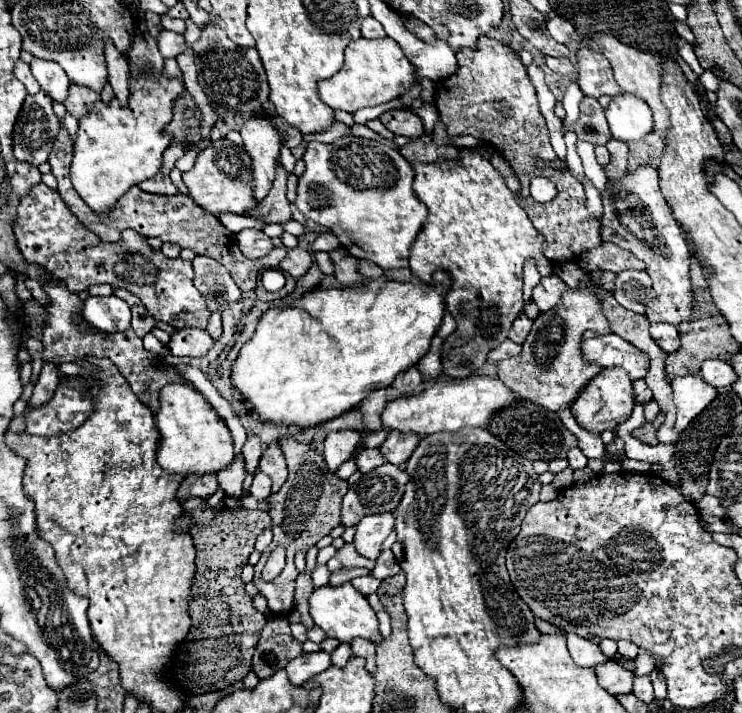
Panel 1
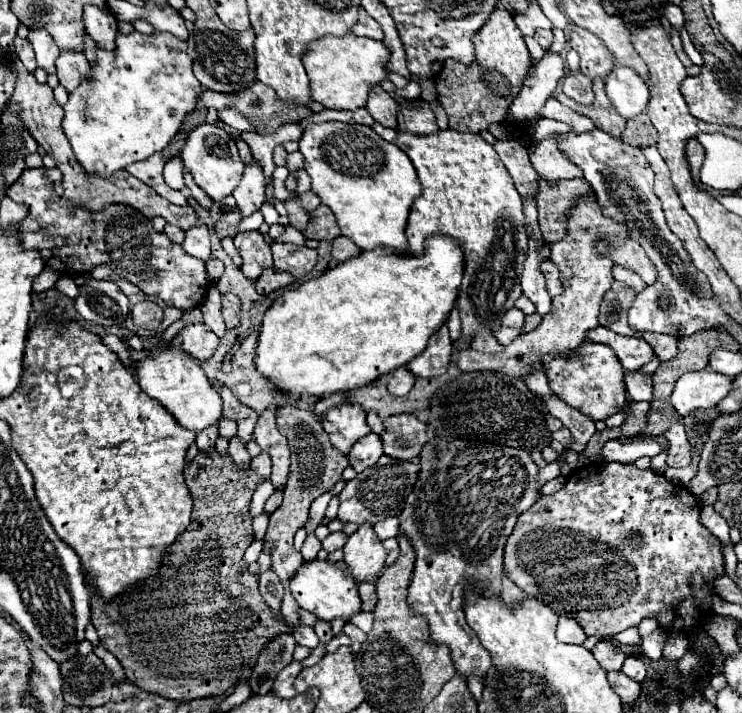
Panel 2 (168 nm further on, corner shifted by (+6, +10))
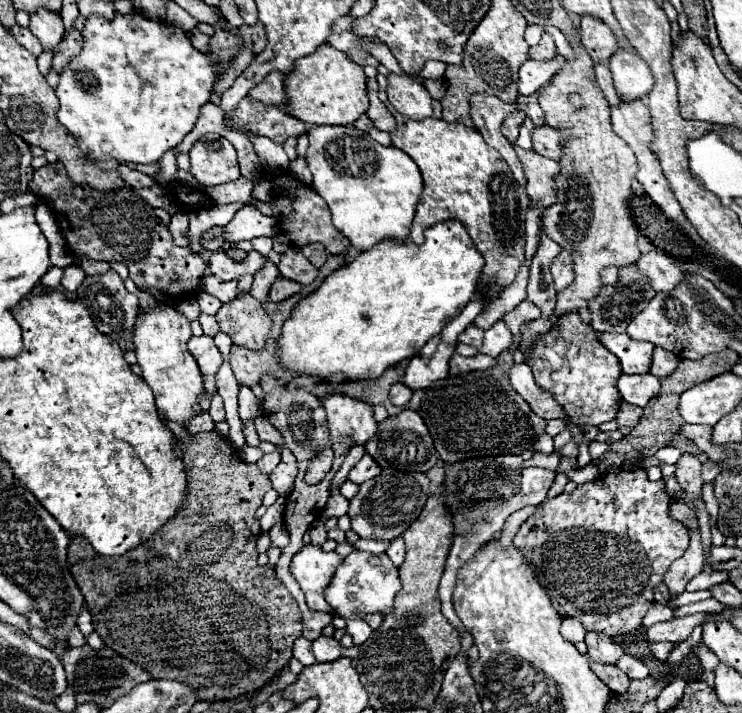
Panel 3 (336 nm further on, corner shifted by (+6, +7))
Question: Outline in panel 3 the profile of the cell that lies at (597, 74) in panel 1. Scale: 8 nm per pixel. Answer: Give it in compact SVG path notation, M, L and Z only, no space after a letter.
M582 16L580 38L582 46L588 50L594 62L608 62L610 56L618 50L614 32L602 20L596 20L596 16Z

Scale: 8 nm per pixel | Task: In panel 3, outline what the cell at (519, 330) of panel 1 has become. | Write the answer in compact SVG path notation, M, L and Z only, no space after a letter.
M500 320L500 322L496 322L492 328L488 328L484 332L484 344L482 344L480 352L496 358L500 352L508 350L510 344L512 344L512 334L510 334L508 326L504 326L502 320Z

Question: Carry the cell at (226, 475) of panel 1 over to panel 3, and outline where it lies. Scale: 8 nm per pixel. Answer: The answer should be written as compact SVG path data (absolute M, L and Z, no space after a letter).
M240 386L240 394L238 394L238 414L240 420L250 420L254 416L262 414L262 408L258 404L260 400L252 394L252 390L248 386Z

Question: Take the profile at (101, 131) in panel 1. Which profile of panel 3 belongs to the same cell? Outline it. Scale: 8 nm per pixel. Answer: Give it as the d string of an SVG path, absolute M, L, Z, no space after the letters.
M138 12L130 14L130 16L124 16L124 14L114 14L114 20L104 20L102 16L88 16L86 18L86 24L82 28L82 50L78 56L74 56L66 66L64 70L60 72L60 82L56 86L56 96L60 98L60 110L58 110L58 120L68 128L68 132L76 138L78 142L78 148L84 152L84 154L100 154L100 160L128 160L128 162L138 162L138 164L156 164L164 152L168 152L170 148L178 146L184 136L194 128L198 116L200 116L200 108L210 100L210 92L212 92L212 86L216 82L216 72L214 72L214 66L210 64L208 56L206 54L200 54L192 42L188 40L186 32L168 24L168 22L154 22Z

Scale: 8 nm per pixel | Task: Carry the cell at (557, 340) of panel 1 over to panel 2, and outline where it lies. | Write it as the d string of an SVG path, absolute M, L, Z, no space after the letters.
M580 201L568 215L568 235L550 247L550 259L560 271L560 281L564 291L552 299L552 309L542 317L542 323L512 341L500 353L478 353L474 349L464 349L454 355L454 363L462 371L502 371L510 377L524 379L530 371L542 371L544 357L578 357L578 349L586 339L588 329L598 327L600 303L604 293L612 287L612 267L614 263L596 253L594 241L608 237L610 241L628 239L628 229L612 219L606 219L596 201Z

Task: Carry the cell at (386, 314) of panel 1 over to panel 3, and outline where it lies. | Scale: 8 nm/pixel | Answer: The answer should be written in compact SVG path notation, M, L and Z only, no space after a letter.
M460 220L438 222L424 230L424 238L422 244L414 244L412 240L382 240L350 264L332 272L316 292L302 298L282 326L282 336L278 340L280 364L286 370L324 380L340 372L344 380L366 380L404 362L408 350L410 354L420 352L420 348L432 336L440 334L442 328L472 300L484 268L484 256L478 252Z

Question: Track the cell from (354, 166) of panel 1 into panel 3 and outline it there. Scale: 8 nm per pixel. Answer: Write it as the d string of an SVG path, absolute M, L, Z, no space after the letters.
M316 126L308 132L310 146L308 146L308 166L314 176L314 190L326 200L334 226L348 236L350 244L358 250L370 250L374 244L396 238L406 240L410 236L410 224L414 218L414 210L418 198L422 194L422 176L416 166L402 150L394 146L382 146L374 142L366 132L354 126Z

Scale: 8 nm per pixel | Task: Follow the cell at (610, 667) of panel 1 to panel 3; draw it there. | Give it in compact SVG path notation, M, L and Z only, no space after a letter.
M588 632L584 638L588 646L588 656L590 660L596 662L606 662L606 664L616 664L616 660L624 654L620 644L616 644L612 638L602 636L600 632Z

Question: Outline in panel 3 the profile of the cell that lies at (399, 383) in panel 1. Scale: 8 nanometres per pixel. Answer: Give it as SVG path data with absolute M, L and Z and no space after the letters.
M398 382L398 384L394 384L394 386L390 388L390 402L392 402L394 406L406 406L410 398L412 398L412 390L406 388L406 384Z

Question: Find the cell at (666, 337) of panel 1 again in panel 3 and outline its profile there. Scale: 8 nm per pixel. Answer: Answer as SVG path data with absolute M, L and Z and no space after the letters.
M656 348L650 372L654 376L658 376L660 380L664 380L664 378L668 378L676 370L676 364L678 364L678 358L672 352L666 352L664 348Z

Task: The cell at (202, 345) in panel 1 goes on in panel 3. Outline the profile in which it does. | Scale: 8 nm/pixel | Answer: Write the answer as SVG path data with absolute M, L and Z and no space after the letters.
M210 336L190 338L188 350L196 358L196 362L200 366L200 372L204 376L210 376L210 374L214 376L218 372L218 368L222 366L222 354L220 354L220 350L216 348L216 344L214 344L214 340Z

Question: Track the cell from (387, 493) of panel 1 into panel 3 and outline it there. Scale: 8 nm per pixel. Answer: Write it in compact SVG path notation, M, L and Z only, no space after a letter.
M386 468L374 480L360 486L360 492L350 500L348 516L352 518L352 530L360 538L372 540L396 540L406 532L406 528L420 516L426 500L430 496L430 480L420 472L402 472Z

